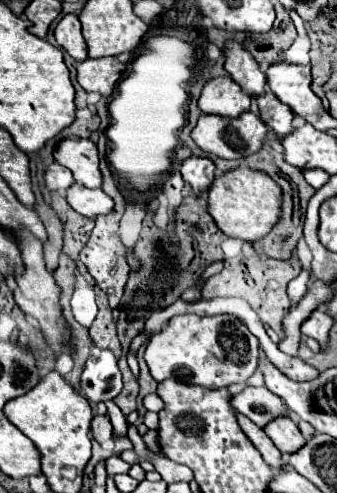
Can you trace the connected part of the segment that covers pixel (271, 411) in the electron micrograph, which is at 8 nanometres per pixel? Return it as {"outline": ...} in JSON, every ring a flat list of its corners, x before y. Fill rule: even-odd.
{"outline":[[244,388,232,396,232,406,260,428,280,416,290,416,290,410,284,406,284,402,268,388]]}

